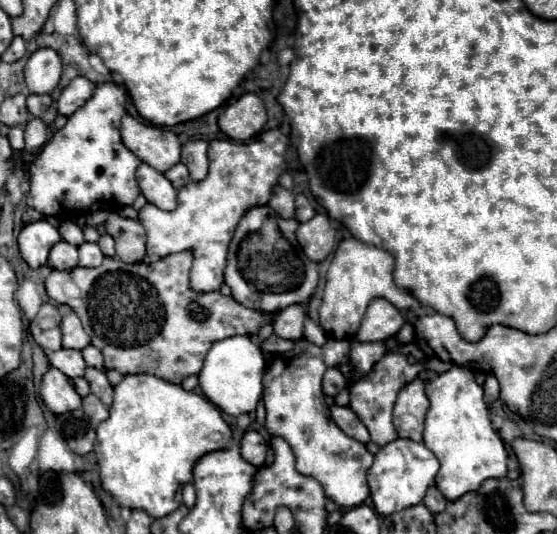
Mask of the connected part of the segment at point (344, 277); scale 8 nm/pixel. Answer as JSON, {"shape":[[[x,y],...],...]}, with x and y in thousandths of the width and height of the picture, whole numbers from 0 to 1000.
{"shape":[[[634,444],[609,455],[587,507],[587,534],[580,545],[580,567],[573,575],[573,609],[591,631],[630,635],[645,616],[645,605],[652,597],[662,564],[673,556],[702,564],[713,579],[738,575],[741,556],[731,545],[713,541],[706,530],[706,496],[709,485],[688,466],[648,455]]]}

